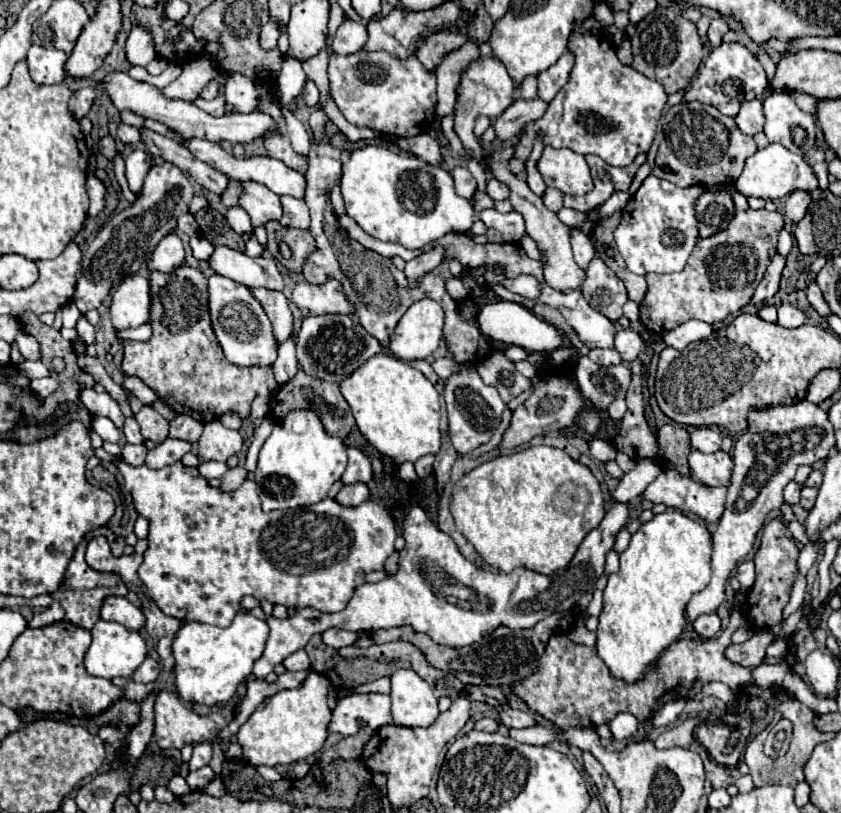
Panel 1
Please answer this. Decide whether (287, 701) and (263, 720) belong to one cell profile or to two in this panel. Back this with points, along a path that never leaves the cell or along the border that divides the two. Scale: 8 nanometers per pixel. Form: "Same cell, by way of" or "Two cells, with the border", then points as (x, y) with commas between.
Same cell, by way of (273, 712)

